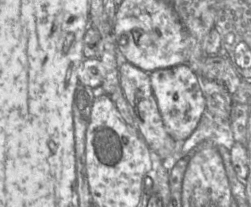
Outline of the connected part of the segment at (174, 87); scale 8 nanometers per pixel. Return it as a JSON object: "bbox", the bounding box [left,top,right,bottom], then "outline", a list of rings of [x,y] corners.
{"bbox":[149,64,207,142],"outline":[[[188,64],[158,69],[149,74],[166,131],[176,142],[185,141],[195,131],[207,109],[198,75]]]}

